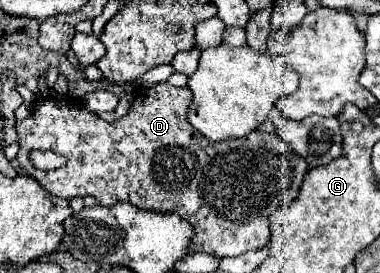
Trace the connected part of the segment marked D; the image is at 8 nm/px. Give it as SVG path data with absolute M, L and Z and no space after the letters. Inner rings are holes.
M169 83L141 87L135 93L135 101L129 113L113 123L103 121L77 99L37 99L31 107L31 115L17 123L21 147L17 153L19 167L27 169L29 175L37 179L39 185L43 185L43 189L61 199L91 195L101 205L115 205L119 201L127 201L145 211L177 213L179 217L189 221L195 231L189 245L189 253L201 251L215 257L233 257L245 251L265 247L271 235L269 215L297 197L309 167L303 161L303 157L299 157L277 133L253 131L241 139L211 143L201 133L197 133L187 121L191 99L193 93L189 87L181 89ZM35 149L63 155L67 159L65 167L53 171L41 171L33 167L29 153Z

